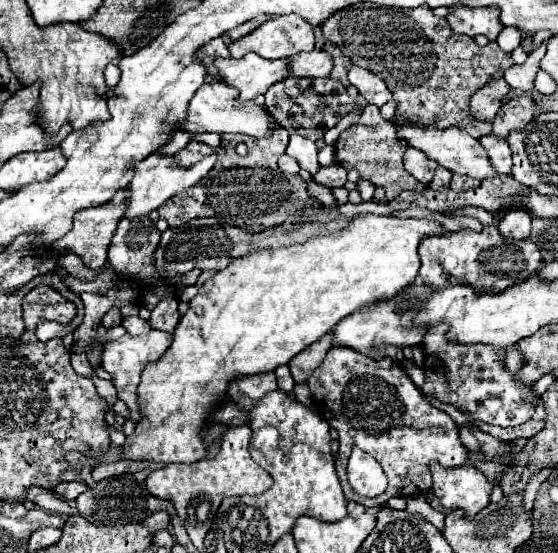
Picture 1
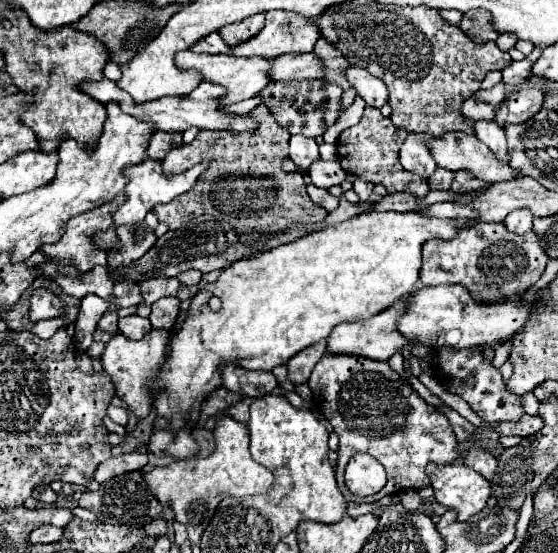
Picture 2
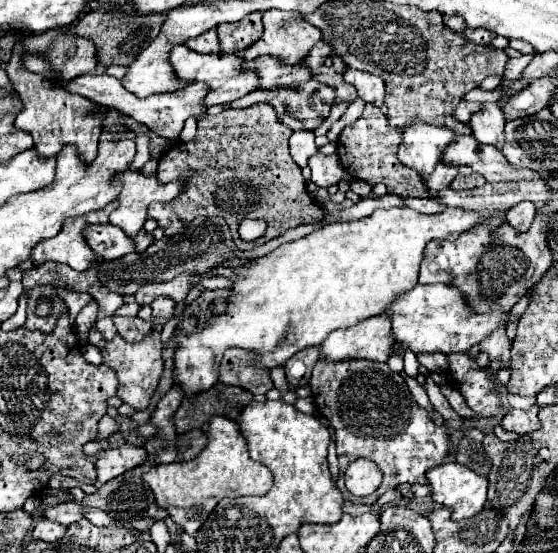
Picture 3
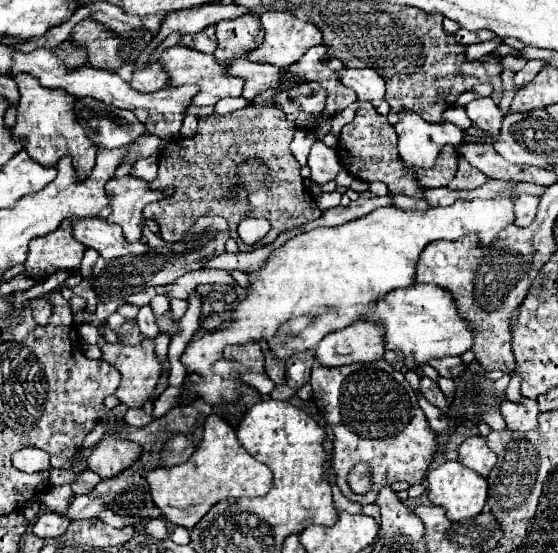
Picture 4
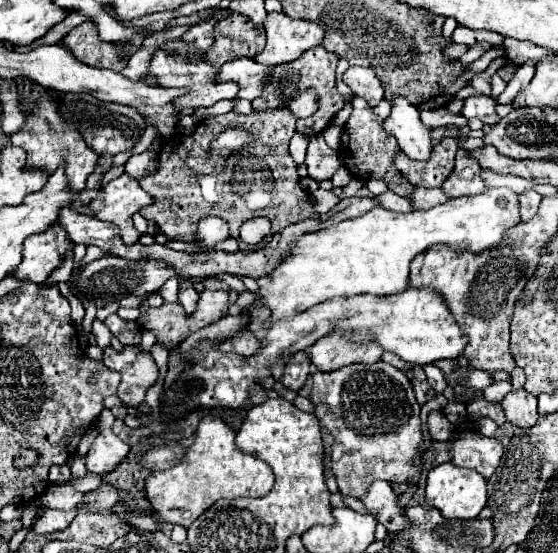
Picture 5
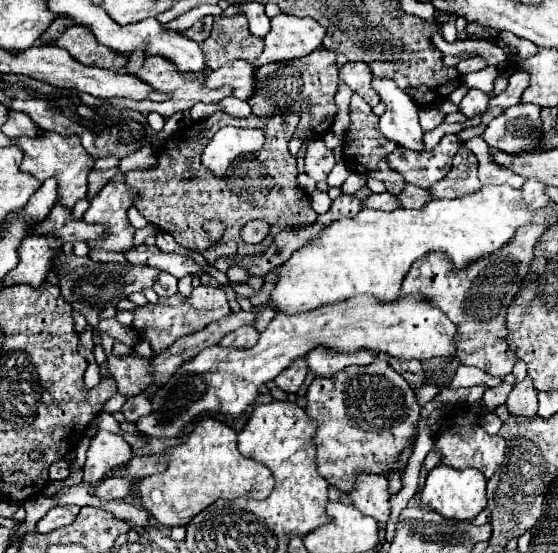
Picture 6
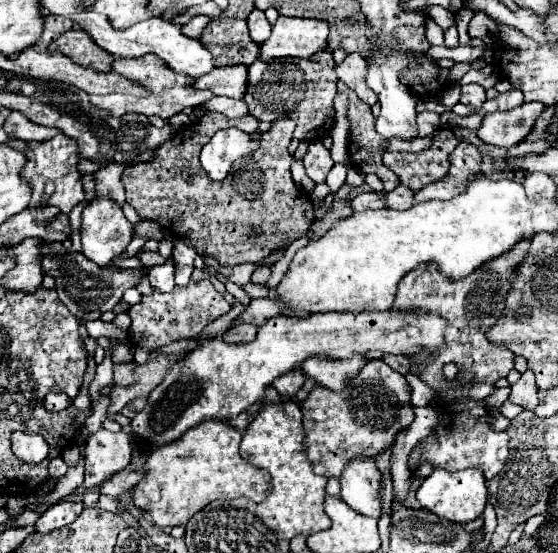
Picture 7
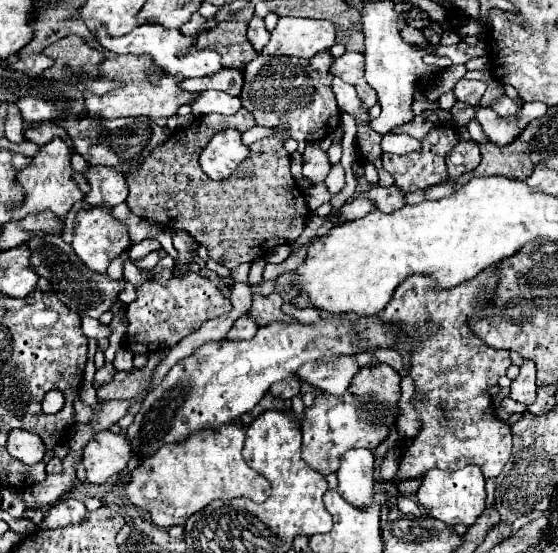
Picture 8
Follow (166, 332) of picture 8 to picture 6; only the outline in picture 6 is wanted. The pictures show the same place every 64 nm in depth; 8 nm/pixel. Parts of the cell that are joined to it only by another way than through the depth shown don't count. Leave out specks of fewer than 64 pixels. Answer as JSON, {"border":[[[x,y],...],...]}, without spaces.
{"border":[[[198,286],[194,288],[192,296],[188,300],[182,300],[178,294],[172,298],[162,298],[158,304],[146,304],[142,308],[134,310],[134,328],[138,330],[140,338],[150,340],[154,352],[162,352],[170,348],[178,338],[194,334],[202,328],[206,328],[210,322],[216,322],[230,314],[228,298],[220,288],[212,286]]]}

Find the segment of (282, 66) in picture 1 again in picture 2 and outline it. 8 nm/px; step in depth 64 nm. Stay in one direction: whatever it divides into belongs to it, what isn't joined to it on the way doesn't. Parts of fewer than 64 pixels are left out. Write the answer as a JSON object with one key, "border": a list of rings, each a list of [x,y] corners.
{"border":[[[184,50],[184,52],[178,52],[176,56],[176,62],[178,62],[178,68],[182,70],[200,70],[204,80],[210,80],[210,82],[216,82],[216,84],[222,84],[226,88],[226,98],[222,98],[224,104],[234,104],[234,102],[242,102],[246,98],[252,98],[252,96],[258,96],[266,84],[272,82],[272,76],[270,76],[270,68],[272,68],[272,62],[266,60],[266,58],[236,58],[234,54],[218,54],[218,56],[212,56],[212,54],[194,54],[190,50]]]}

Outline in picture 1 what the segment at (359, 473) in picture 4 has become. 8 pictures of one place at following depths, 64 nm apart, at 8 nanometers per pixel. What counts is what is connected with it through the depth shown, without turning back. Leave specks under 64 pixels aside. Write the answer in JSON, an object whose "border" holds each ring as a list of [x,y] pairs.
{"border":[[[352,450],[348,460],[348,480],[358,494],[382,494],[386,490],[382,466],[362,450]]]}

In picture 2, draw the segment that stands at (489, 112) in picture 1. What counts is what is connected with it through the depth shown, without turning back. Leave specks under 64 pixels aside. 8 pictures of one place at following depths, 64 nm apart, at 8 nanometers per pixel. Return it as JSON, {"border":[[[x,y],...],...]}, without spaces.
{"border":[[[472,96],[464,102],[462,106],[462,114],[470,120],[494,120],[494,114],[496,114],[496,106],[488,104],[488,102],[482,102],[480,98]]]}

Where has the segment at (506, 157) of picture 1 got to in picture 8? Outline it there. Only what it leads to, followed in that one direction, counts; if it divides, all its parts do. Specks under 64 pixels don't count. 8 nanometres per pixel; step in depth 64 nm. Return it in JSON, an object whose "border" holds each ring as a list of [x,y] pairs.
{"border":[[[462,78],[456,88],[454,88],[454,94],[460,102],[464,104],[470,104],[470,106],[478,106],[480,104],[480,98],[486,90],[486,84],[482,80],[466,80]]]}

